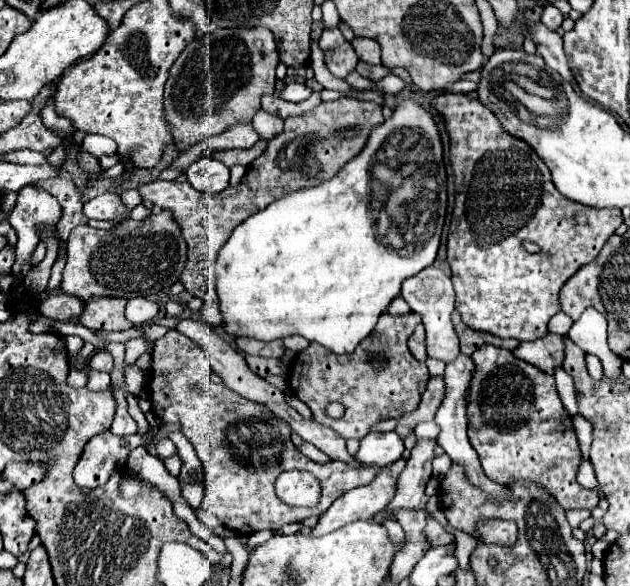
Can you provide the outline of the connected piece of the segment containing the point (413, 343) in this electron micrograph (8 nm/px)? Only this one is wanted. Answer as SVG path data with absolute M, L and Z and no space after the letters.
M421 324L415 328L415 332L413 332L411 338L409 338L409 350L411 350L411 354L415 356L415 360L419 360L419 362L425 362L425 360L427 360L425 336L423 336L423 326L421 326Z

